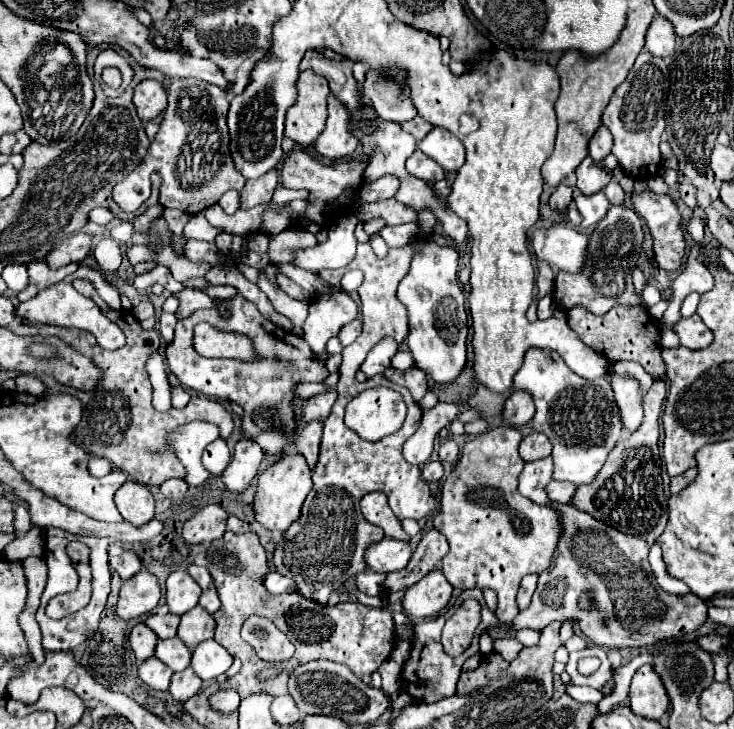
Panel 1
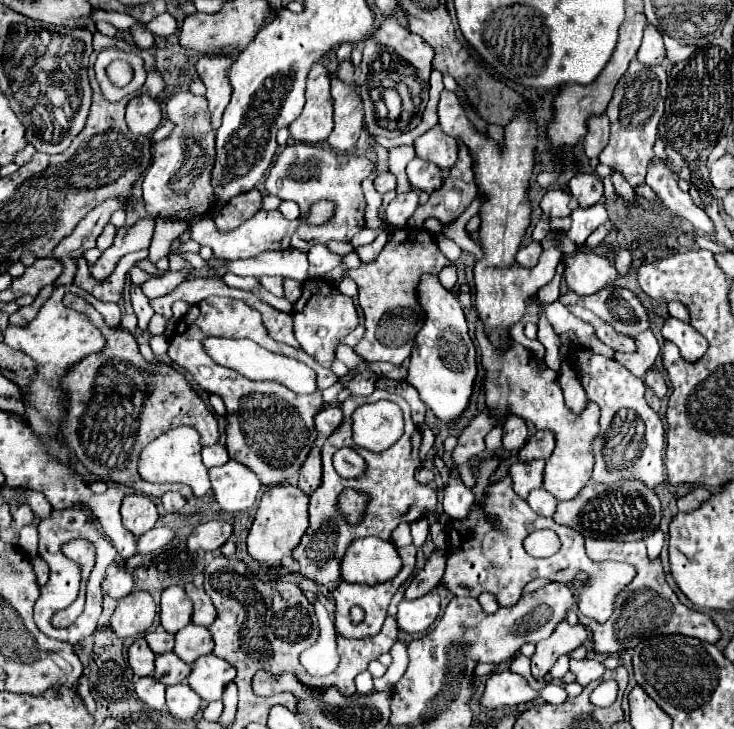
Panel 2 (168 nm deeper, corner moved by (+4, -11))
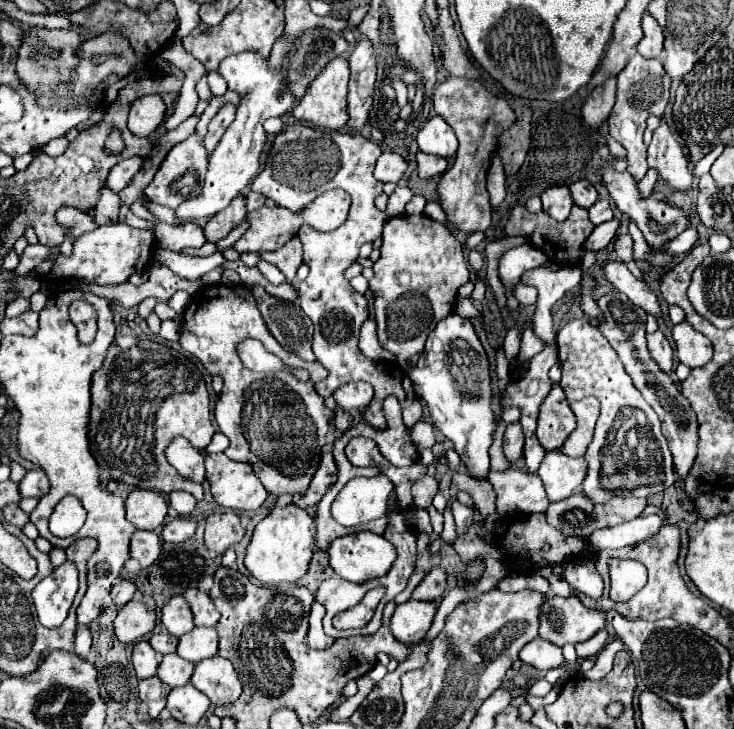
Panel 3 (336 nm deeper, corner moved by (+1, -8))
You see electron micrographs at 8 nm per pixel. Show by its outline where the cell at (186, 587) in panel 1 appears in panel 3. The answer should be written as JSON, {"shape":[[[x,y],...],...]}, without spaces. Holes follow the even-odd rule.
{"shape":[[[175,594],[165,602],[165,606],[161,610],[161,622],[167,628],[167,632],[177,638],[195,626],[189,604],[181,594]]]}

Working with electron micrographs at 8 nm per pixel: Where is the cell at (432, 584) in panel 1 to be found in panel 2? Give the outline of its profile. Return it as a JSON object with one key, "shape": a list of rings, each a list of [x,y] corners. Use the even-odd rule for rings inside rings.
{"shape":[[[434,591],[414,601],[404,599],[400,601],[396,613],[398,629],[404,633],[422,633],[436,621],[438,613],[440,613],[440,595]]]}

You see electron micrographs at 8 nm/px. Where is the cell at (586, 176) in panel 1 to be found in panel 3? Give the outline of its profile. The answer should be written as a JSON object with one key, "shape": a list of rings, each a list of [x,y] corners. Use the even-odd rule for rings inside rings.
{"shape":[[[579,180],[579,182],[571,184],[569,190],[571,190],[571,196],[573,196],[573,202],[581,208],[591,208],[597,200],[597,190],[589,180]]]}

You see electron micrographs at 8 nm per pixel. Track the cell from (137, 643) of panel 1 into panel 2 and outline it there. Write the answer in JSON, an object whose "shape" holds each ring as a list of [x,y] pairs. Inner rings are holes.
{"shape":[[[136,639],[130,645],[128,661],[130,661],[130,667],[134,669],[136,677],[146,677],[146,675],[152,675],[152,671],[154,671],[154,653],[144,639]]]}

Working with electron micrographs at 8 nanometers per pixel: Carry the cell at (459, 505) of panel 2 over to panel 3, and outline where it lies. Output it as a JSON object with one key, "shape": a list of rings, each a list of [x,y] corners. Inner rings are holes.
{"shape":[[[451,502],[451,512],[457,524],[457,534],[463,534],[471,524],[473,524],[473,516],[475,516],[475,508],[465,506],[461,502]]]}

